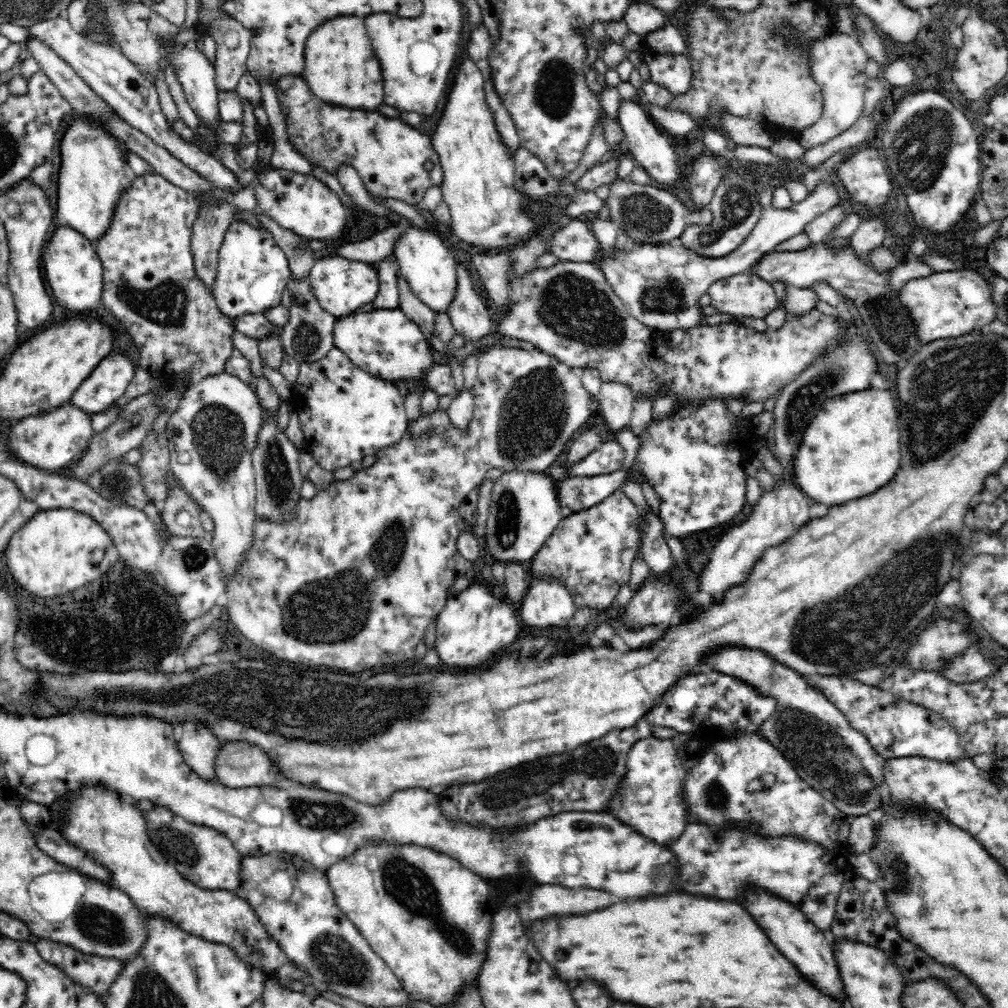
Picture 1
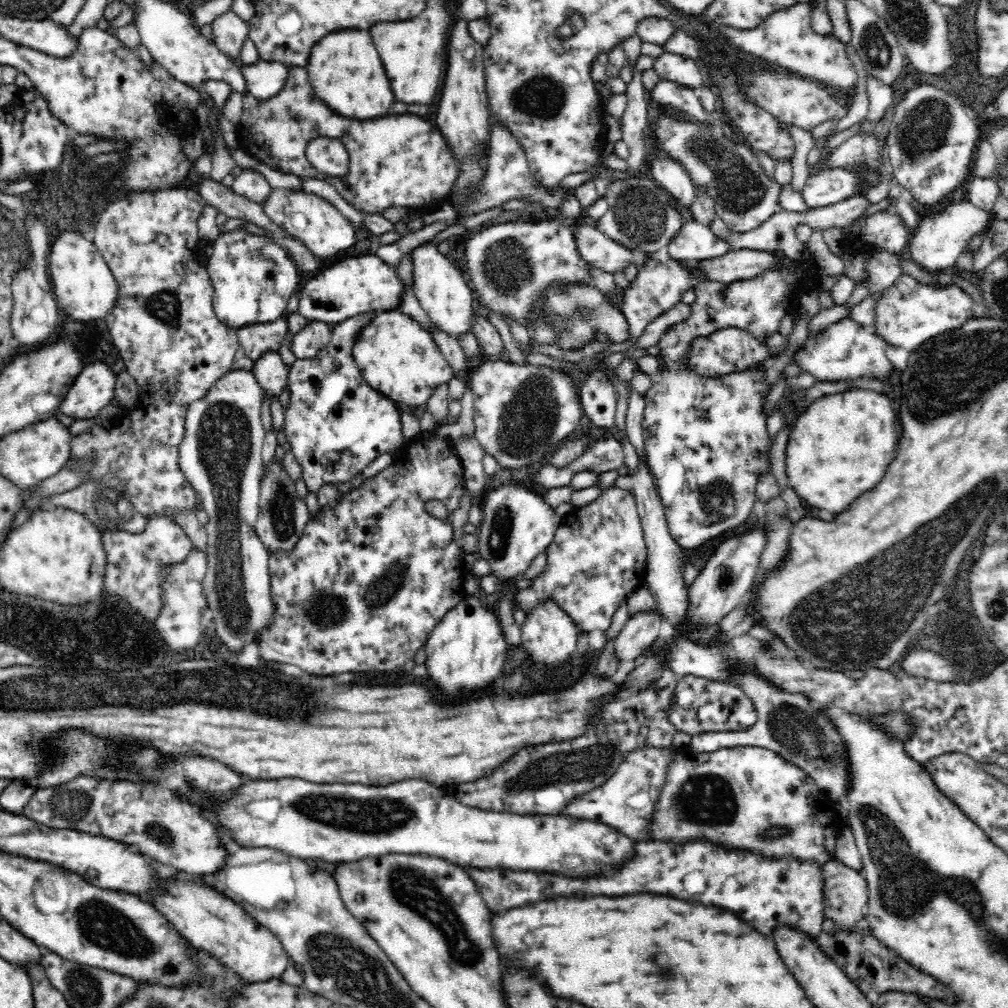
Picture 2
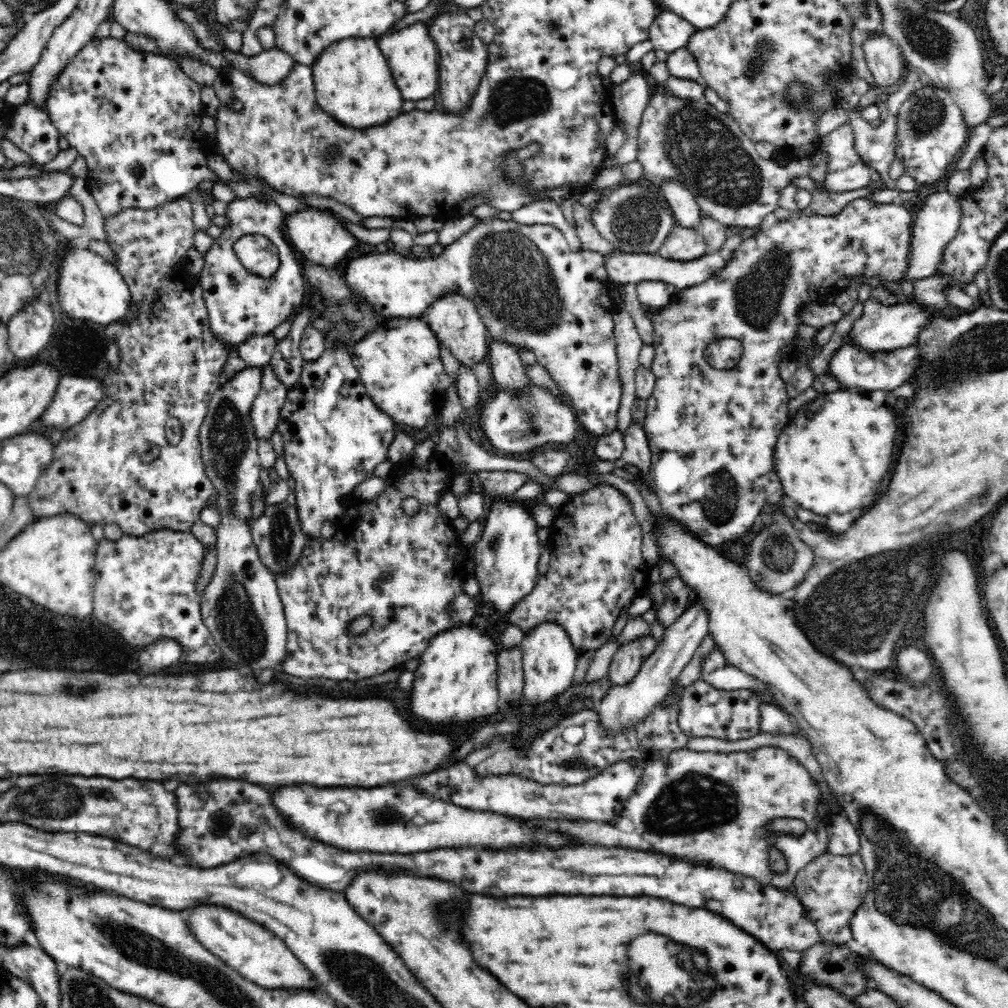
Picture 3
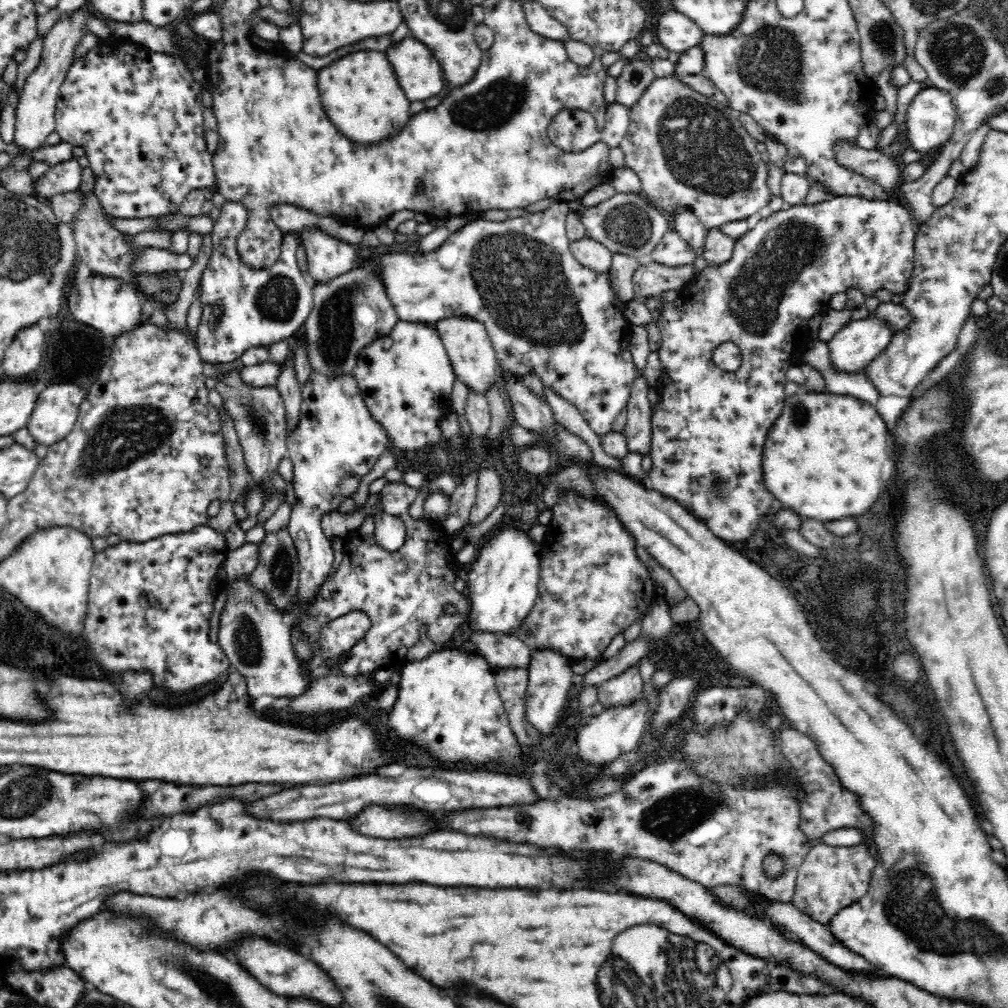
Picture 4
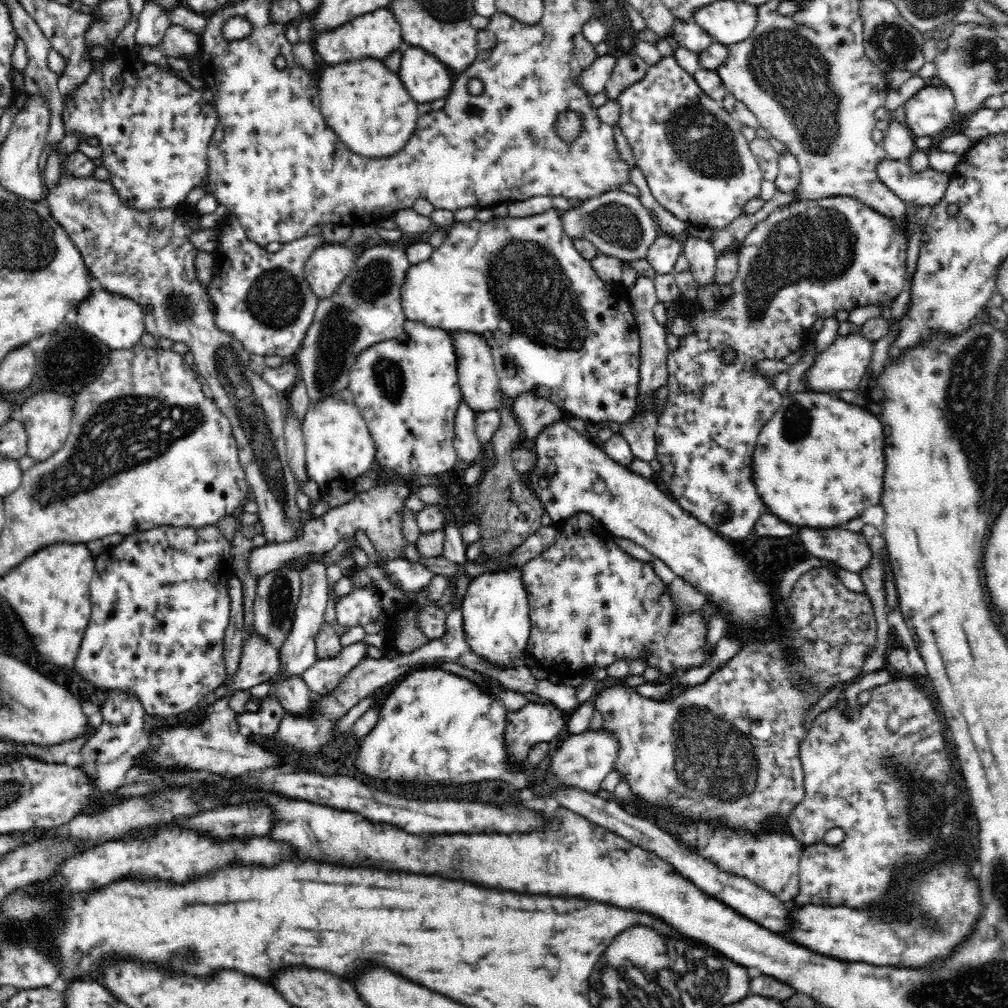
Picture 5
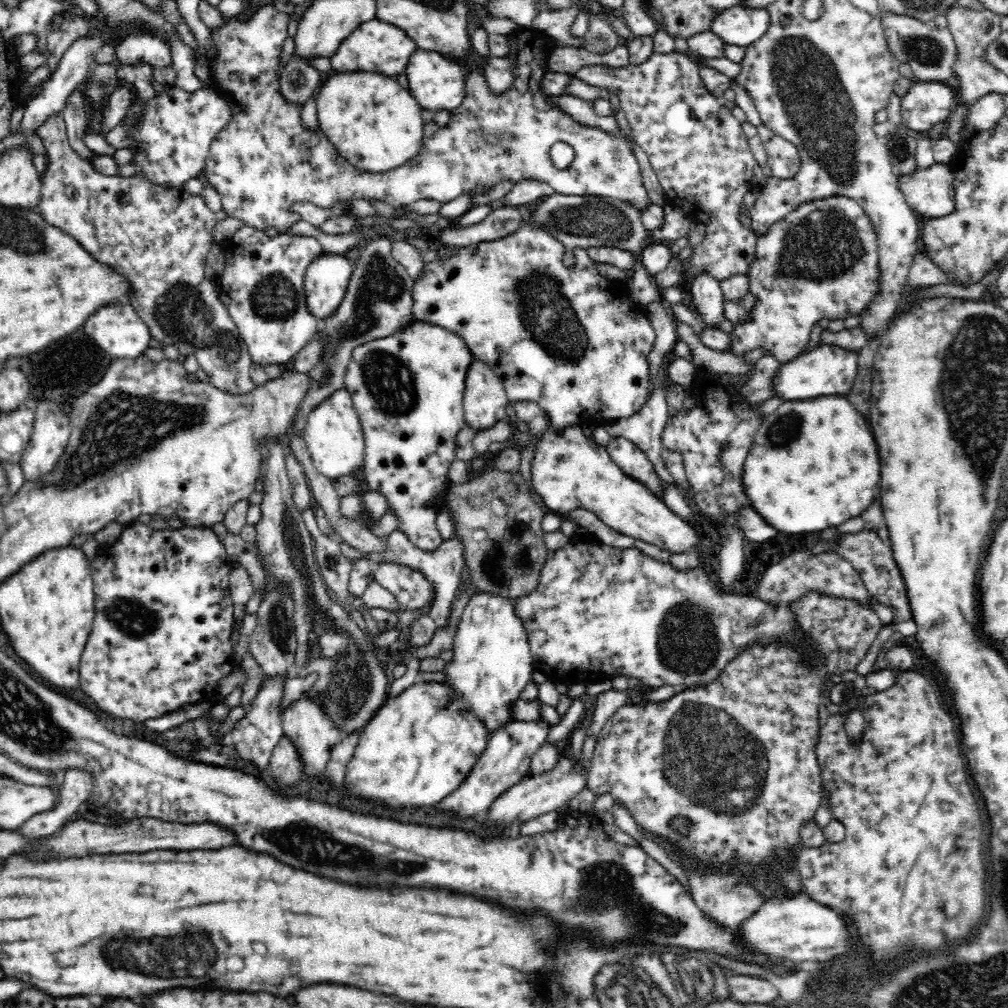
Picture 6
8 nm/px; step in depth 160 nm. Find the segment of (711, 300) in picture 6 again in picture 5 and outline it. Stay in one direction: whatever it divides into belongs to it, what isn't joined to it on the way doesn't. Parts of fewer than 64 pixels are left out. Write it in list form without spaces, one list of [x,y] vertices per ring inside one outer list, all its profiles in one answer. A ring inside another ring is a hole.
[[[686,234],[683,254],[691,264],[691,273],[698,285],[706,286],[715,278],[716,251],[711,242]]]

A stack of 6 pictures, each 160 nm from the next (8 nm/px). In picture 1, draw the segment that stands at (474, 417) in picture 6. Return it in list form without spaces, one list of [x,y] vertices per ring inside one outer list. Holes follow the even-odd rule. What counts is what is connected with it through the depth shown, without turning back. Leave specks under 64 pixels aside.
[[[409,222],[394,244],[394,257],[399,264],[399,272],[406,279],[409,287],[426,306],[435,312],[448,310],[450,302],[456,296],[456,264],[458,260],[452,248],[429,226],[426,228]]]

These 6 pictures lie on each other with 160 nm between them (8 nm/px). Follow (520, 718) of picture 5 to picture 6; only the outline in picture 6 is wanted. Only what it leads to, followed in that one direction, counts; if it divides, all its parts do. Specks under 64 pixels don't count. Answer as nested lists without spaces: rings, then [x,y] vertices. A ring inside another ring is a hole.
[[[543,718],[539,722],[519,722],[512,720],[505,726],[498,728],[489,738],[487,749],[479,756],[475,767],[472,768],[468,778],[460,784],[456,792],[444,798],[437,806],[446,812],[454,811],[456,816],[478,816],[481,817],[491,807],[491,804],[512,786],[519,784],[528,773],[531,767],[532,756],[536,750],[546,743],[548,731],[552,725]]]

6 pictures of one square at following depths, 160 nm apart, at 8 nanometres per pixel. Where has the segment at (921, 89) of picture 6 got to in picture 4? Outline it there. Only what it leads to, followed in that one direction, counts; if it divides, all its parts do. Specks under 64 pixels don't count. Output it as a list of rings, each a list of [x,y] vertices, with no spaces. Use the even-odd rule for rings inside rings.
[[[925,84],[924,88],[912,98],[905,116],[905,137],[908,144],[919,152],[918,162],[928,167],[932,164],[934,156],[944,146],[956,124],[956,111],[951,96],[945,90]]]

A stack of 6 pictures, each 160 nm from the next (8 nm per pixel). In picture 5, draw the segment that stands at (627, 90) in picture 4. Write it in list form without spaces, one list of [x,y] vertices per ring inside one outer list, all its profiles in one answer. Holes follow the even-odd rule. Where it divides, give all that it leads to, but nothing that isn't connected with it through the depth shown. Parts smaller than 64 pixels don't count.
[[[633,51],[618,59],[605,84],[609,100],[617,100],[629,86],[639,83],[646,76],[648,67],[648,64]]]

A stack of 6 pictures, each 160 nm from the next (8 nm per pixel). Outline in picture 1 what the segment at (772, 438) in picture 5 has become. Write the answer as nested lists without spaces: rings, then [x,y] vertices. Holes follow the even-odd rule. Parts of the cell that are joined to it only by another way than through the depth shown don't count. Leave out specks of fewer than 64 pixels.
[[[870,388],[851,392],[828,400],[820,408],[820,414],[811,420],[804,431],[796,460],[793,463],[794,481],[805,494],[814,496],[818,502],[838,506],[862,496],[876,492],[886,486],[900,468],[900,428],[898,428],[898,410],[890,391]]]

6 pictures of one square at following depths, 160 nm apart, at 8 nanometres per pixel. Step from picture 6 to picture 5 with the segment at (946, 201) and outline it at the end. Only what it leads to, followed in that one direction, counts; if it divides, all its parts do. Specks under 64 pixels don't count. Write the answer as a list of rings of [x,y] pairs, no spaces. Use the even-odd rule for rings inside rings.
[[[880,158],[877,174],[879,180],[912,209],[928,204],[938,205],[944,199],[950,183],[948,173],[935,172],[930,168],[918,174],[913,172],[907,159]]]

